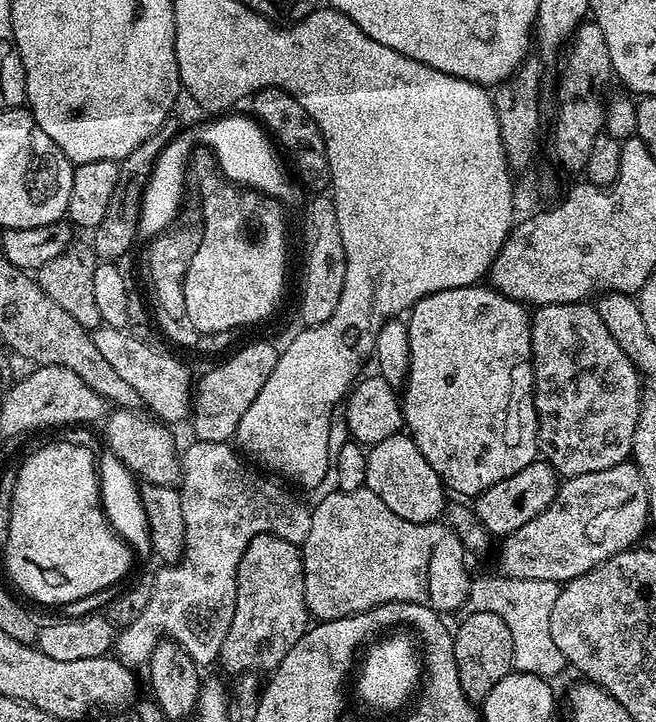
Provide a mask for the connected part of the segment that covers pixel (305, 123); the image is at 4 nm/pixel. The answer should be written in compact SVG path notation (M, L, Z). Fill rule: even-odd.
M264 88L253 92L250 97L251 115L270 133L271 139L282 149L283 155L292 159L300 180L312 190L324 190L329 187L328 159L326 158L326 142L320 127L306 114L304 107L289 92L280 88Z

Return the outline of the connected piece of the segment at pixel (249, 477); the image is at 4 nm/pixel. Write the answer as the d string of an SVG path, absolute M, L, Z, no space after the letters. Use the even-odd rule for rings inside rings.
M197 438L192 442L188 449L183 449L180 458L182 477L179 490L185 523L184 555L175 562L165 563L161 567L164 569L155 573L150 606L146 606L146 610L142 610L142 614L138 614L130 626L119 629L116 637L116 659L133 670L139 669L139 664L140 667L147 665L148 659L154 654L154 646L164 637L180 644L198 666L215 665L220 659L222 642L226 642L226 630L230 630L230 618L234 618L236 571L246 546L250 546L250 542L259 536L286 538L291 544L302 546L306 542L306 534L310 534L312 508L304 500L302 502L298 497L291 496L287 487L279 488L275 479L267 475L259 476L255 467L247 468L239 460L241 457L231 443L208 442Z

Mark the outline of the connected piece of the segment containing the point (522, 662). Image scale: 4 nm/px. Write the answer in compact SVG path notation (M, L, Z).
M502 574L495 575L482 576L469 583L463 611L498 614L498 618L506 622L510 638L514 642L513 669L517 672L553 678L552 676L558 675L566 668L562 650L558 650L553 636L550 635L550 610L554 610L554 602L558 602L561 585L554 580L523 580Z

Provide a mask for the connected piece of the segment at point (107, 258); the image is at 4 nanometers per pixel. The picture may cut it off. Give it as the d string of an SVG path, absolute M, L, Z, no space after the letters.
M169 118L142 146L130 150L126 158L119 161L118 183L114 185L114 195L110 198L110 206L102 217L102 222L91 233L90 243L96 251L97 257L104 262L120 262L120 259L132 248L132 243L138 240L139 216L142 210L143 195L146 192L147 183L154 171L154 164L162 150L171 142L172 137L178 132L178 124L175 119Z

